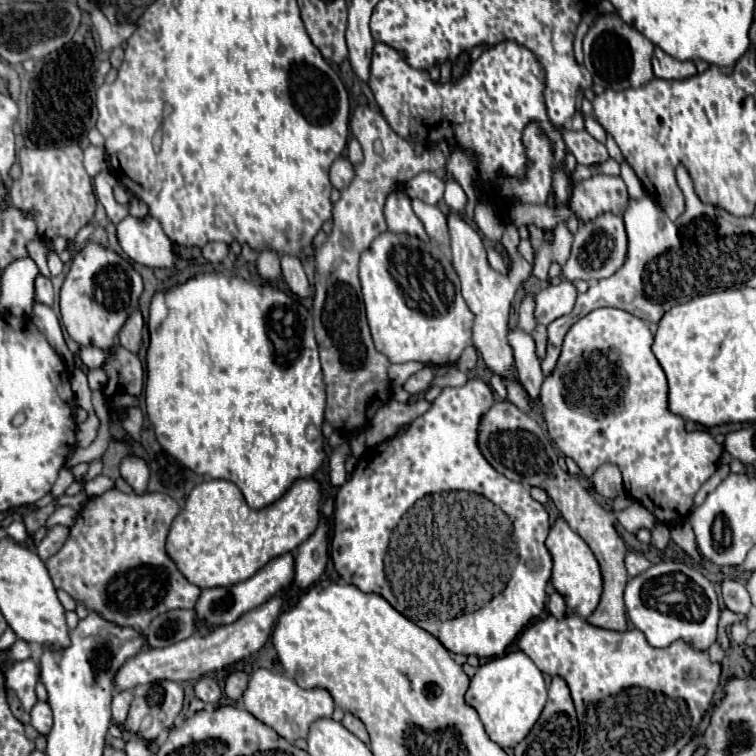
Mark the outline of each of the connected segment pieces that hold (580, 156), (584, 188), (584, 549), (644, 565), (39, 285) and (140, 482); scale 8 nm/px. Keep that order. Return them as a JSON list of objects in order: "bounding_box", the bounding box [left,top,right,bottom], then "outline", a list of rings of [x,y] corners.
[{"bounding_box":[562,128,608,166],"outline":[[[562,128],[562,134],[564,134],[564,142],[578,164],[594,166],[594,164],[604,164],[608,160],[606,146],[600,144],[598,140],[594,140],[586,130],[574,132],[574,130]]]},{"bounding_box":[570,176,628,222],"outline":[[[592,176],[578,182],[570,196],[570,208],[582,222],[588,222],[604,212],[622,214],[626,204],[628,192],[620,176]]]},{"bounding_box":[546,518,602,618],"outline":[[[562,518],[556,520],[556,524],[552,526],[546,546],[554,560],[552,586],[564,596],[570,612],[574,612],[582,618],[588,618],[596,610],[596,606],[600,602],[600,594],[602,594],[602,574],[600,574],[598,560],[594,558],[590,546],[576,532],[572,532],[570,526]]]},{"bounding_box":[626,552,652,578],"outline":[[[628,552],[626,556],[626,570],[628,570],[628,576],[634,578],[636,574],[642,574],[644,570],[648,570],[652,564],[638,552]]]},{"bounding_box":[36,276,54,306],"outline":[[[44,276],[36,278],[36,302],[42,302],[42,304],[48,304],[48,306],[52,306],[52,302],[54,302],[52,282]]]},{"bounding_box":[120,456,148,494],"outline":[[[126,456],[120,464],[120,474],[122,478],[134,488],[134,492],[144,494],[146,484],[148,484],[148,466],[140,456]]]}]

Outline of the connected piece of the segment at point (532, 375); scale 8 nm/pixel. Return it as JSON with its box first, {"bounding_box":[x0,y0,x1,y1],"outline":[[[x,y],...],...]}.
{"bounding_box":[508,328,544,398],"outline":[[[514,328],[508,334],[508,344],[514,350],[516,370],[518,370],[522,386],[526,388],[526,392],[532,398],[538,398],[544,374],[542,374],[542,368],[540,368],[540,358],[536,358],[534,338],[528,332],[524,332],[520,328]]]}

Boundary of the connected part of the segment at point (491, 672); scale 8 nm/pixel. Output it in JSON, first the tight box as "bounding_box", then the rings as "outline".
{"bounding_box":[466,652,546,748],"outline":[[[508,652],[476,670],[466,692],[466,702],[476,708],[490,740],[502,748],[514,748],[528,736],[542,714],[546,704],[546,682],[542,672],[524,652]]]}

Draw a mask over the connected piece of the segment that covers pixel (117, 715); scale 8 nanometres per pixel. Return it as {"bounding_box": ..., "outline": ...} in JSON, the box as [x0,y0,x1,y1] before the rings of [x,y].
{"bounding_box":[112,690,132,726],"outline":[[[122,690],[112,698],[112,718],[118,726],[122,726],[122,722],[128,716],[128,708],[132,702],[132,692],[130,690]]]}

